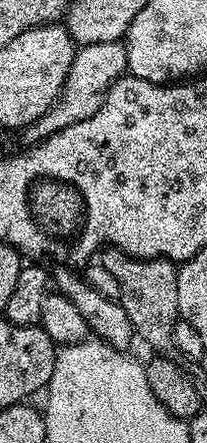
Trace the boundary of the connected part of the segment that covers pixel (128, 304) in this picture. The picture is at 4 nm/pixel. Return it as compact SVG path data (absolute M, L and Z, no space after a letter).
M108 247L100 251L97 262L117 278L117 286L121 286L119 305L129 314L129 322L133 322L136 337L144 340L156 353L166 354L170 360L180 359L179 351L173 342L173 326L180 320L177 306L177 274L176 261L173 260L138 260L119 249Z

